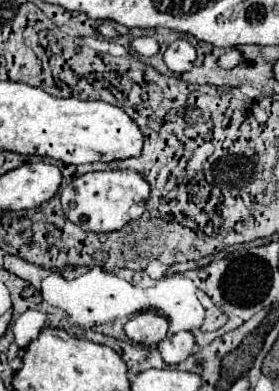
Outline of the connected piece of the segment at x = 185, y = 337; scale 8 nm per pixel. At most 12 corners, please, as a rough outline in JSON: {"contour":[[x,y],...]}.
{"contour":[[177,332],[159,346],[165,364],[187,360],[193,354],[191,332]]}

